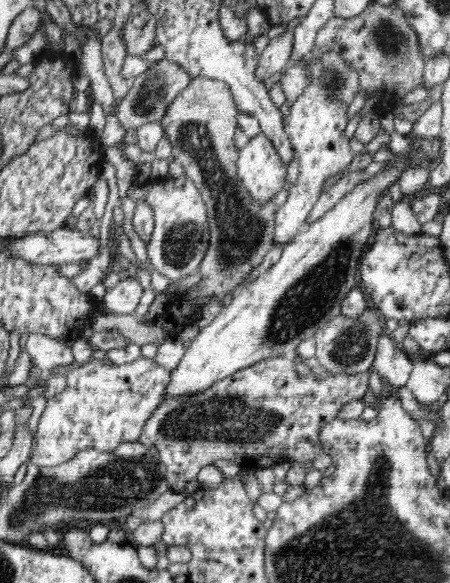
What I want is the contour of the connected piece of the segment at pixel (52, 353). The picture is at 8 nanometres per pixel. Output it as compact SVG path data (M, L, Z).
M29 334L25 350L31 356L34 365L44 372L59 365L73 363L72 349L66 347L60 340L51 339L46 335Z

